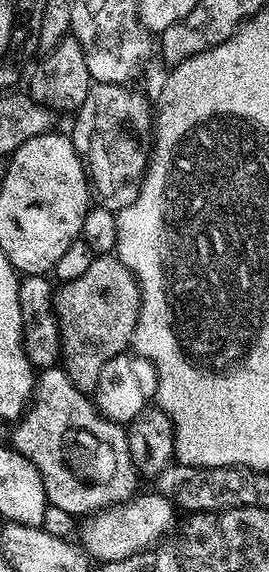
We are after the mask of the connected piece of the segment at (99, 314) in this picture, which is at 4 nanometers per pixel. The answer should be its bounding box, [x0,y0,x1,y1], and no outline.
[53,256,141,395]

